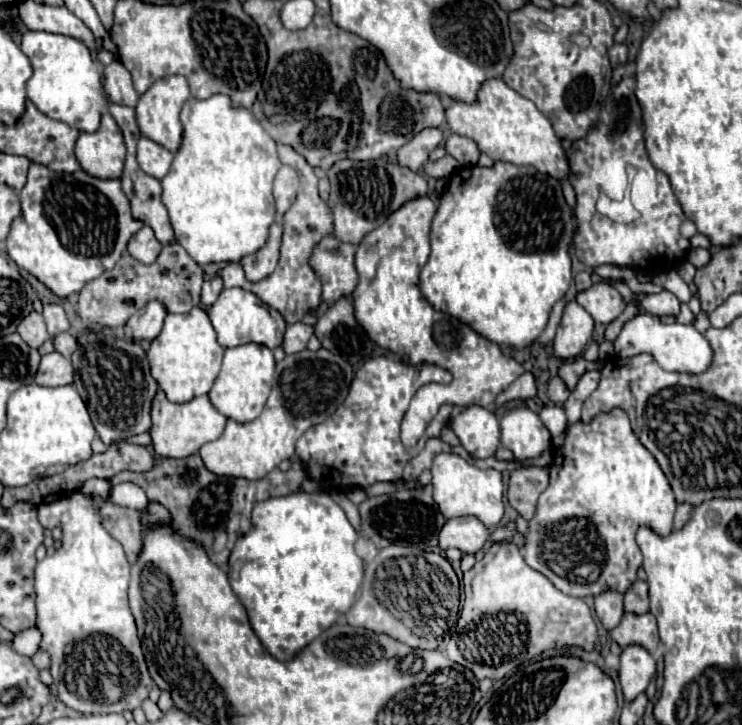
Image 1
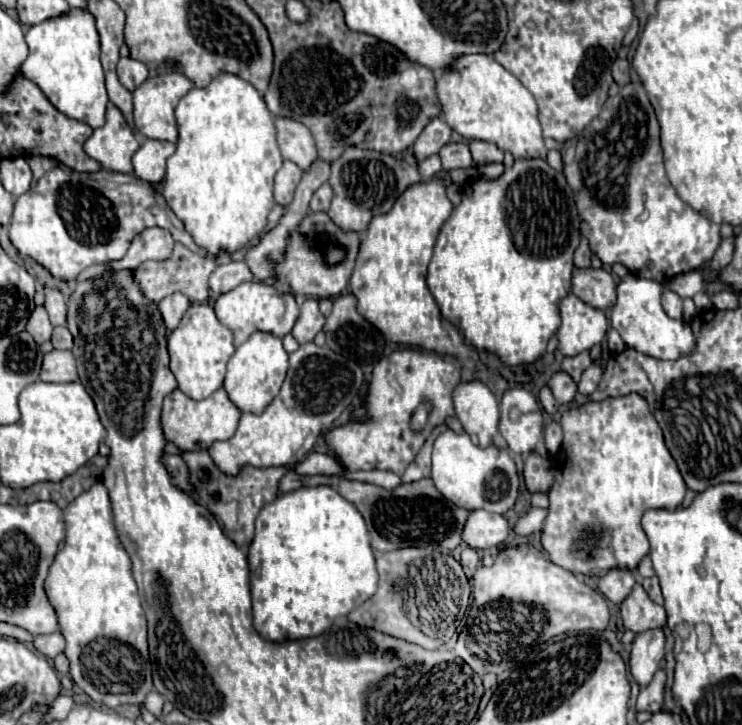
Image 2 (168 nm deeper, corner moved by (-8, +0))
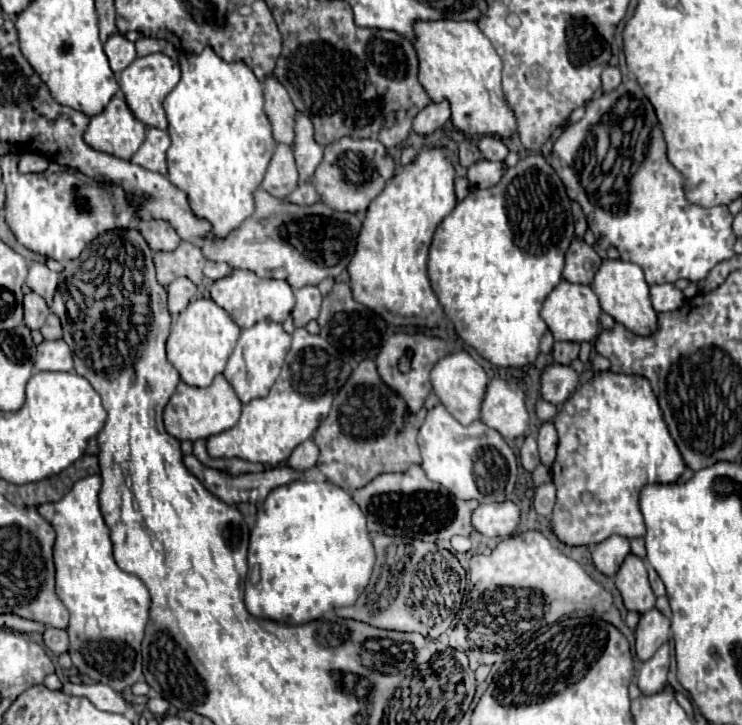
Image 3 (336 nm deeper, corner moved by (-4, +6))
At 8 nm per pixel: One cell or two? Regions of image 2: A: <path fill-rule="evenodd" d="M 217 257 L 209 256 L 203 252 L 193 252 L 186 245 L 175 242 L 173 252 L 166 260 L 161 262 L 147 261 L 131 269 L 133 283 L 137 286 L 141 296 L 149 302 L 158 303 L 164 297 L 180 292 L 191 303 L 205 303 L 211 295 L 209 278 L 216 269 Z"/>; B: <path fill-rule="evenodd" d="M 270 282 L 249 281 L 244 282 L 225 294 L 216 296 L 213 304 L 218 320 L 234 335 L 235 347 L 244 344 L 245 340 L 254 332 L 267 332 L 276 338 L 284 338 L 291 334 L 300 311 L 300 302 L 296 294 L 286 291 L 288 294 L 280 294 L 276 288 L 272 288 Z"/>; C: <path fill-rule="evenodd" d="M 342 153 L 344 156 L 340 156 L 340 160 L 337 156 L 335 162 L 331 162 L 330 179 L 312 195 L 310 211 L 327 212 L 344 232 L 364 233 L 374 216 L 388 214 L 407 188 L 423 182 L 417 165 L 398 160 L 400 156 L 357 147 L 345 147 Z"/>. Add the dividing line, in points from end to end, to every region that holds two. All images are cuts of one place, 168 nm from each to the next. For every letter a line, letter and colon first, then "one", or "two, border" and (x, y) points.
A: one
B: one
C: two, border (327, 183), (333, 191), (327, 211)

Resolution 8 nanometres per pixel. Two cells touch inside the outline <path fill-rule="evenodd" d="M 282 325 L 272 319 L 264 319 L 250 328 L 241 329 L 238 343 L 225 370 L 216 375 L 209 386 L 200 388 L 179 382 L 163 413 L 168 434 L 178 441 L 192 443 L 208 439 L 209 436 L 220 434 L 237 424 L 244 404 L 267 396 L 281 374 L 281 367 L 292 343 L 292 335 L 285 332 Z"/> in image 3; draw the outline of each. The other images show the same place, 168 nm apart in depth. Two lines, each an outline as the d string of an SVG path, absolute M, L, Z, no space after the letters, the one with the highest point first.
M264 319L250 328L241 329L238 343L230 355L223 375L230 382L243 405L255 398L267 396L281 374L281 367L292 343L292 335L285 332L282 325L272 319Z
M223 373L216 375L209 386L194 387L183 381L178 383L173 396L170 397L163 413L164 426L168 434L178 441L194 441L208 439L220 434L238 423L243 404L236 391Z

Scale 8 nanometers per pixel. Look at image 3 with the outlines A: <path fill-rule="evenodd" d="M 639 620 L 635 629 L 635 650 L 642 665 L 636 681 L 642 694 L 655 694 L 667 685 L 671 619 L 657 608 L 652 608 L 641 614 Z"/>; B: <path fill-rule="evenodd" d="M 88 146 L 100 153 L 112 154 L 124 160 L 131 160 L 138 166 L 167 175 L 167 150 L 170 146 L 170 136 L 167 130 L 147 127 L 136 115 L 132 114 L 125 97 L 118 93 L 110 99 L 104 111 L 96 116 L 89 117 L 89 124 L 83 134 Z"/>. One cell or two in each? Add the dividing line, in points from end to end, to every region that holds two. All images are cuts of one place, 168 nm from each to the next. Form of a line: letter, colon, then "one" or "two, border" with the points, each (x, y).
A: two, border (669, 642), (665, 642), (642, 664)
B: two, border (147, 127), (144, 139), (131, 156), (131, 159)

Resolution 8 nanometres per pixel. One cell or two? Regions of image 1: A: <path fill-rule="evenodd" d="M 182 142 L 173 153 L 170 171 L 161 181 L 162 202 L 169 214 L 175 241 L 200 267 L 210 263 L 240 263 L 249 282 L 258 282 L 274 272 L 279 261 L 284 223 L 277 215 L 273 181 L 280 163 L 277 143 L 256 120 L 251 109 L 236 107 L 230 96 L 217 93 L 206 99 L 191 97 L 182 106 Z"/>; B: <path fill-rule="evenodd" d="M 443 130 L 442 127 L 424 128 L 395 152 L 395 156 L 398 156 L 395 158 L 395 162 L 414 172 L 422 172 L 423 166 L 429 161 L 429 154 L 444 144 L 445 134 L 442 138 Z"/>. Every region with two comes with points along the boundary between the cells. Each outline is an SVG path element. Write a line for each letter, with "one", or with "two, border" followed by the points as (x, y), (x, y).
A: two, border (278, 216), (269, 226), (263, 246), (245, 255), (239, 262)
B: one

